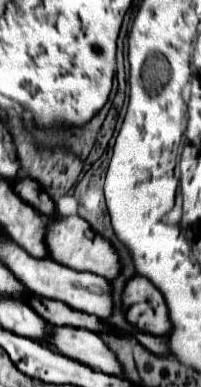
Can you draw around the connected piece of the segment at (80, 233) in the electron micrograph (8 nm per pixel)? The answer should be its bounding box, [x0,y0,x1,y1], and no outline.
[46,217,120,281]

